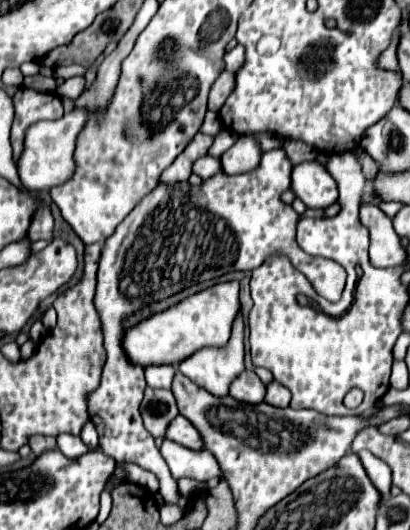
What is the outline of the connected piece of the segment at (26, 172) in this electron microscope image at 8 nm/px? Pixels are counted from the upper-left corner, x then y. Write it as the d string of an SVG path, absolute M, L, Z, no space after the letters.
M74 108L58 120L42 120L28 128L24 140L24 152L18 162L18 174L28 190L52 190L74 174L74 146L78 132L86 122L86 108Z

